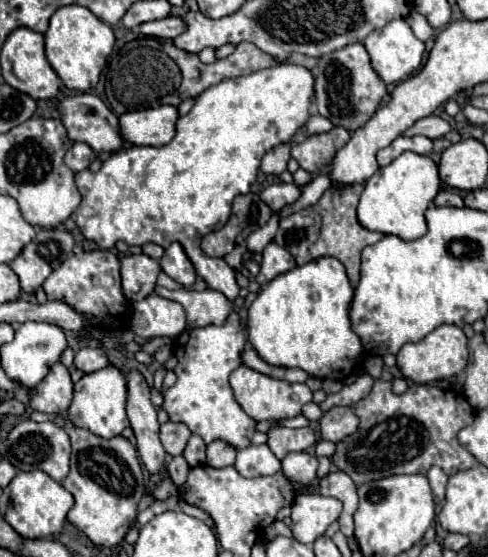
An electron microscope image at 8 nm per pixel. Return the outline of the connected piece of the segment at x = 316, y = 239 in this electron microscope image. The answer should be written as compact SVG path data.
M359 183L349 185L349 187L341 187L341 189L333 189L333 187L327 189L323 193L323 197L313 207L281 219L279 231L273 241L277 245L281 245L283 249L287 249L295 257L297 265L305 265L305 263L315 261L323 255L339 259L347 269L347 277L349 277L351 285L357 287L357 283L359 283L359 255L361 255L363 247L373 245L383 237L381 233L367 231L357 221L355 211L357 211L357 201L359 201L361 191L363 191L363 185L359 185Z

